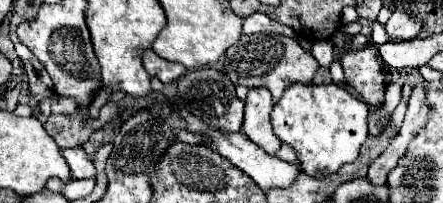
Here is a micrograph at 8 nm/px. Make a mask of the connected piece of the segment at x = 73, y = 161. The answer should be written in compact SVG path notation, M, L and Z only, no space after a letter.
M67 148L67 150L61 150L61 154L67 160L73 178L95 178L97 174L95 164L89 160L83 148Z

